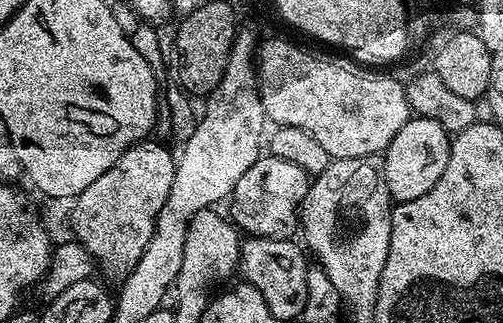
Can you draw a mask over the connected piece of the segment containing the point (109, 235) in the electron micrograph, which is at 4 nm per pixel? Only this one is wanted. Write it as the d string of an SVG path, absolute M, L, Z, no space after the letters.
M144 141L134 143L89 189L75 196L70 211L74 238L88 251L92 259L97 261L98 270L112 275L116 281L122 280L141 261L141 253L149 245L149 237L153 237L153 229L157 225L157 217L161 213L161 205L165 205L165 197L169 197L169 189L173 185L176 156L171 155L170 146L162 142Z

